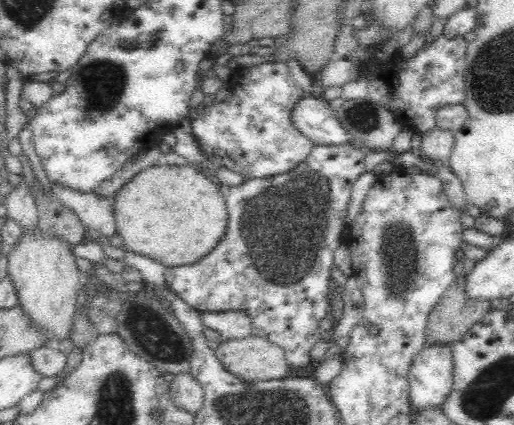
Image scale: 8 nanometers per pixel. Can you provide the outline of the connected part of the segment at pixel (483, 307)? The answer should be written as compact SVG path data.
M457 278L429 313L424 346L445 344L451 347L490 311L489 301L472 301L465 296L465 283L465 278Z

